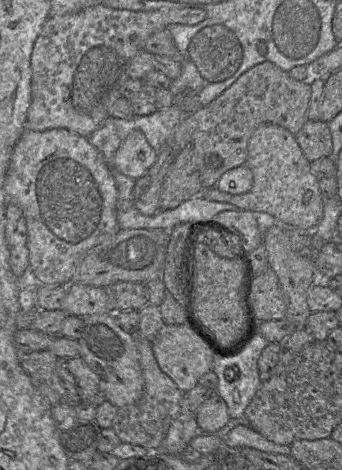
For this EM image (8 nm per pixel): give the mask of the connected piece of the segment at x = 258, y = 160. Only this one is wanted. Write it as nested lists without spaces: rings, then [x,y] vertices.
[[[276,124],[259,126],[247,145],[245,165],[253,174],[251,189],[240,195],[231,195],[216,187],[202,189],[201,195],[209,201],[230,203],[240,210],[258,215],[262,220],[275,220],[296,229],[313,231],[323,217],[324,198],[319,189],[319,179],[312,173],[296,136]]]

